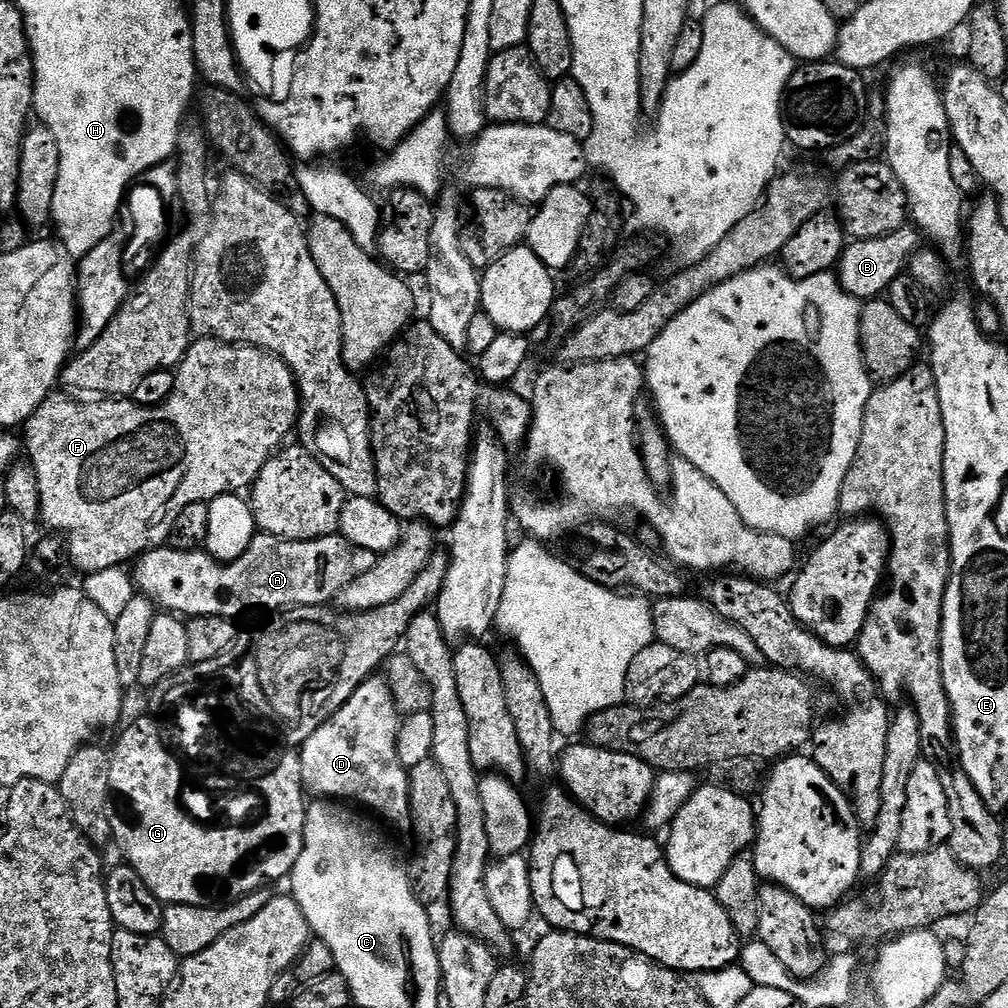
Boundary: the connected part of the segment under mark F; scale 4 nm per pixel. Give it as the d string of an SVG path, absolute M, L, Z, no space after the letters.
M200 338L195 342L189 344L188 354L180 361L178 367L174 372L176 381L174 382L174 390L170 399L164 401L163 404L157 404L154 408L146 408L143 404L133 402L128 398L100 398L95 402L97 404L75 404L72 399L67 395L59 396L59 394L53 394L48 397L47 400L42 402L42 406L38 406L38 410L34 410L34 414L30 419L25 420L22 425L22 448L26 453L27 459L30 461L32 469L38 474L38 490L40 491L40 520L43 523L48 523L53 533L66 535L66 556L67 559L72 559L74 567L80 571L80 574L87 574L89 572L97 572L98 570L110 570L111 568L118 568L127 565L129 562L135 561L137 558L144 555L146 552L152 551L153 548L159 548L165 543L170 534L170 530L174 526L174 518L178 518L178 514L182 514L182 510L186 510L186 506L194 506L195 504L208 504L214 498L223 496L225 494L236 494L241 490L251 489L252 483L255 482L256 476L262 470L262 466L268 460L269 456L273 455L285 443L284 440L288 435L293 435L294 429L298 424L298 417L300 414L300 390L296 386L296 377L287 368L286 365L281 362L273 352L263 352L261 348L249 348L246 344L225 344L222 340L214 340L211 338Z

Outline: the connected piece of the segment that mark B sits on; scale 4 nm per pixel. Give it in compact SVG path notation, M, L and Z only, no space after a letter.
M905 226L878 238L852 240L845 247L838 265L838 279L842 290L861 302L883 297L890 282L898 278L908 267L908 260L921 247L921 233L915 227Z

